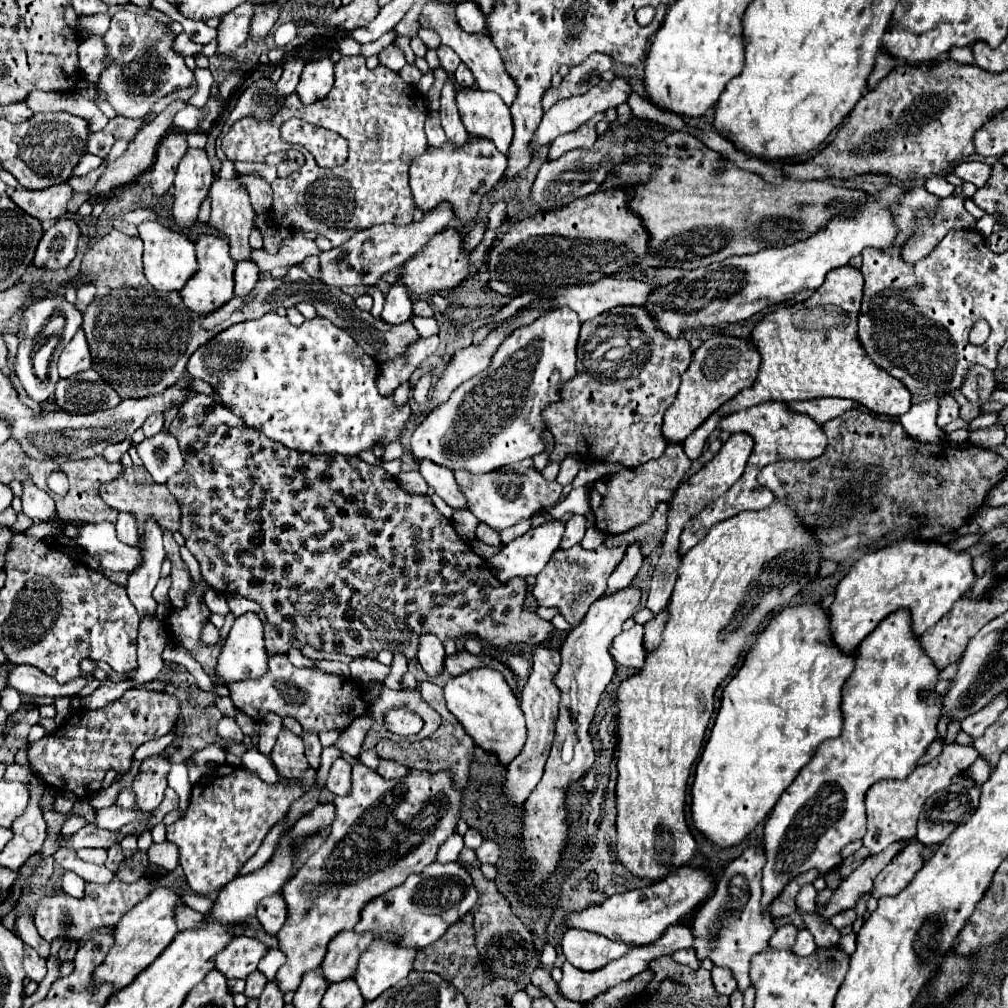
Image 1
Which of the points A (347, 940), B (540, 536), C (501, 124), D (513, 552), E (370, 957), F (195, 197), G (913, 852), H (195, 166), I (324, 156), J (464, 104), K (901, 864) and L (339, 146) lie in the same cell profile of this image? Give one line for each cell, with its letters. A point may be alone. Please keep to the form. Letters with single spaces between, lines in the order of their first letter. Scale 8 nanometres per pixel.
A
B D
C J
E
F H
G K
I L

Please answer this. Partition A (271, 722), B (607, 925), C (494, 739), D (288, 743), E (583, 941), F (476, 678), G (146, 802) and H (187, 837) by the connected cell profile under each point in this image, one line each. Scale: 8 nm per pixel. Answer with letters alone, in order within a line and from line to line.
A
B
C F
D
E
G
H

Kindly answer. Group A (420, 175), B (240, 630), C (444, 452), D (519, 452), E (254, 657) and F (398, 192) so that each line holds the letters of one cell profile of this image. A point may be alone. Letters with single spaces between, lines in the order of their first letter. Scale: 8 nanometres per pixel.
A
B E
C D
F

